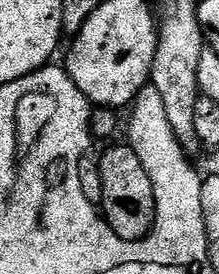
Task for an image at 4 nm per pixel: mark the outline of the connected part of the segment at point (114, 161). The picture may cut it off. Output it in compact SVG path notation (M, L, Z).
M115 143L100 156L104 198L101 211L110 223L110 229L120 238L129 242L142 242L154 230L154 222L158 218L158 199L154 193L154 178L151 169L140 162L137 151L133 147Z

